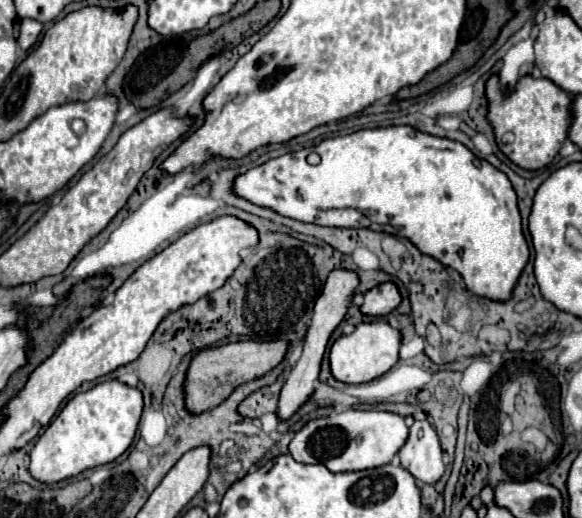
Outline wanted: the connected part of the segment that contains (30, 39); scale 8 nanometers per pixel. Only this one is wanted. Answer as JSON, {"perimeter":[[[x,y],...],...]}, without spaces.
{"perimeter":[[[22,19],[22,21],[20,21],[20,37],[18,37],[20,47],[22,47],[24,51],[30,49],[30,47],[36,43],[40,31],[42,31],[42,23],[40,23],[40,21]]]}

